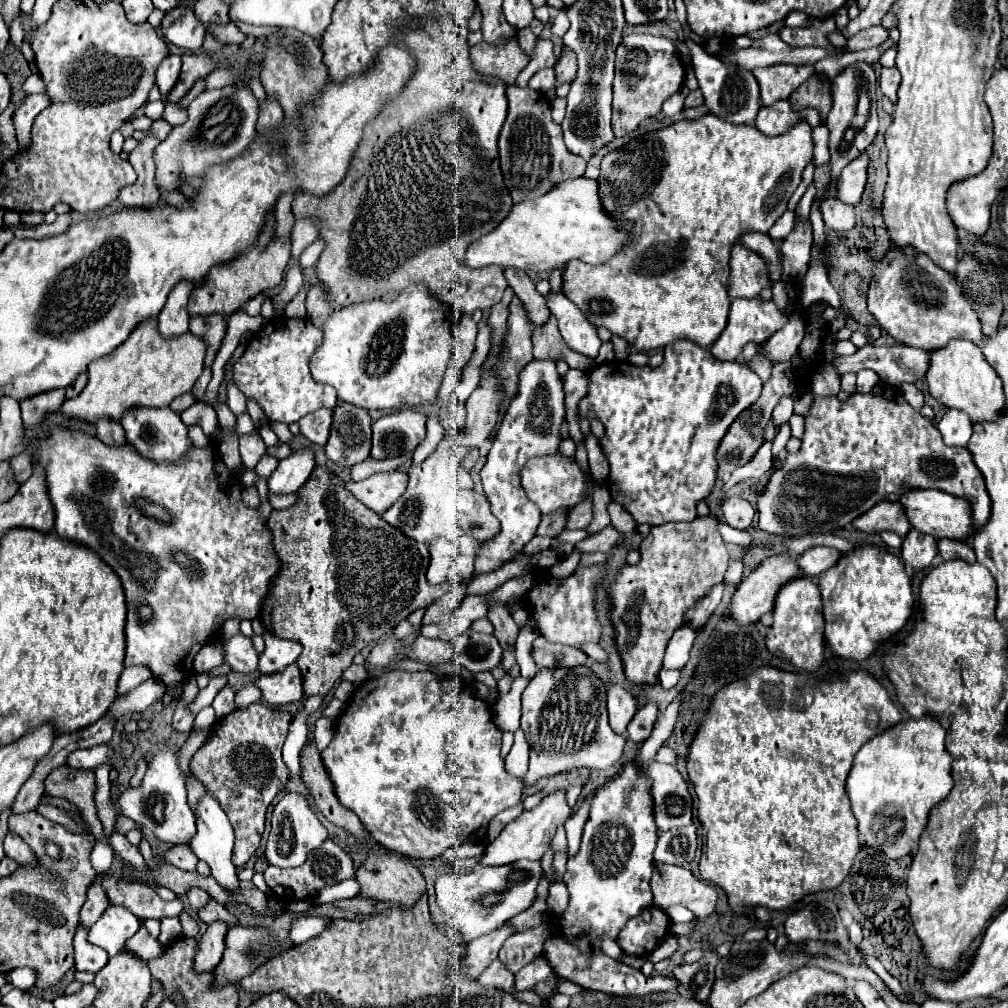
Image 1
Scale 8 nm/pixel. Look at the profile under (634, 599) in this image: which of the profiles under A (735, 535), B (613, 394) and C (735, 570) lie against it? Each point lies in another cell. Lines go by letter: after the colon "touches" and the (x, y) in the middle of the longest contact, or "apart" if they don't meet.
A: touches (720, 534)
B: touches (675, 521)
C: touches (726, 571)

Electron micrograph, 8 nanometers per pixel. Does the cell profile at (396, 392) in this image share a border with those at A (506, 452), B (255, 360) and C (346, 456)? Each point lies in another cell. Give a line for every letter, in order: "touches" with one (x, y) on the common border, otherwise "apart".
A: apart
B: touches (310, 372)
C: touches (353, 404)

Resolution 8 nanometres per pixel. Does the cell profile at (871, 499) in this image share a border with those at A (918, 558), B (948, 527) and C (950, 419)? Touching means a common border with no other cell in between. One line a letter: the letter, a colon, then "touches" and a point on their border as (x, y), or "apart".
A: apart
B: touches (946, 493)
C: touches (946, 443)

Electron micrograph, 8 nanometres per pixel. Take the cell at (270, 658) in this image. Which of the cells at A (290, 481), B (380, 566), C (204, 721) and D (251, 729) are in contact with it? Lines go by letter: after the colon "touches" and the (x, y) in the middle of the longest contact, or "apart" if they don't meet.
A: apart
B: touches (288, 637)
C: apart
D: apart

